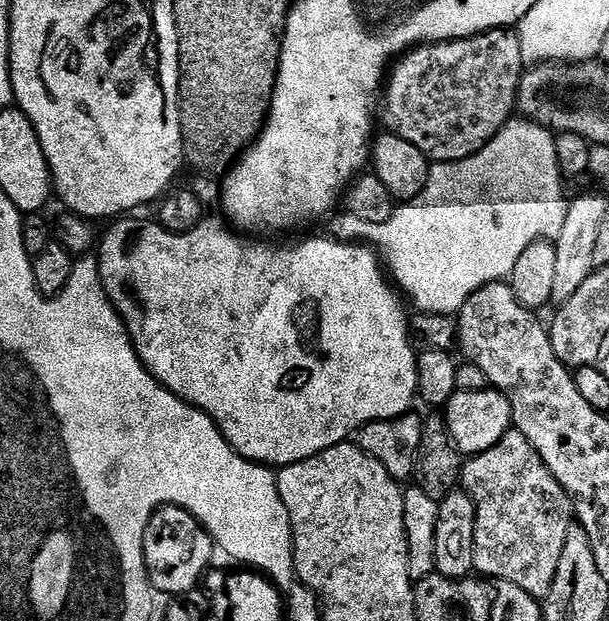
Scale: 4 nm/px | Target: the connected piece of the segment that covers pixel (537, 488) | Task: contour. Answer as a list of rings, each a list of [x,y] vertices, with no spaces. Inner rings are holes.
[[[511,429],[499,441],[483,453],[464,460],[460,486],[471,497],[475,507],[475,568],[482,576],[490,575],[493,581],[511,581],[519,585],[531,597],[544,600],[555,581],[559,569],[559,557],[563,553],[563,541],[574,526],[573,503],[569,495],[555,481],[551,469],[539,457],[539,453],[515,429]]]

